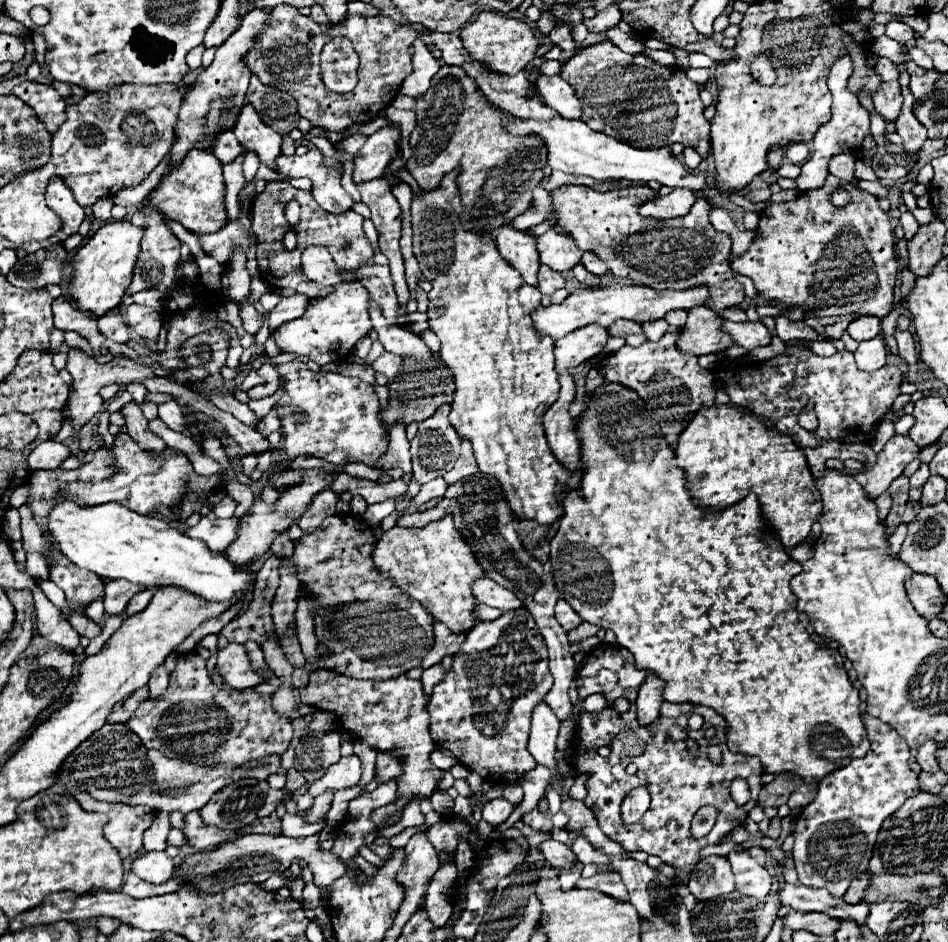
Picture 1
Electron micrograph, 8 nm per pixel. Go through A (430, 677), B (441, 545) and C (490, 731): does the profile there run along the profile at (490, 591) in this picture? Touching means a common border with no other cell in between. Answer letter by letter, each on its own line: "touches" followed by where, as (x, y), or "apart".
A: apart
B: touches (470, 587)
C: touches (512, 609)

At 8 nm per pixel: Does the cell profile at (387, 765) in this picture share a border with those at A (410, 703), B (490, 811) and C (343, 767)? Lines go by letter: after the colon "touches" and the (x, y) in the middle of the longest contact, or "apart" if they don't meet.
A: touches (397, 757)
B: apart
C: apart

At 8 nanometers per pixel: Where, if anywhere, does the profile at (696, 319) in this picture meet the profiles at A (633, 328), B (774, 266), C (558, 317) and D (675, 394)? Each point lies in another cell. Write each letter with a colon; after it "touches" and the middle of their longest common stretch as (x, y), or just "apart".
A: apart
B: apart
C: touches (697, 306)
D: touches (687, 352)

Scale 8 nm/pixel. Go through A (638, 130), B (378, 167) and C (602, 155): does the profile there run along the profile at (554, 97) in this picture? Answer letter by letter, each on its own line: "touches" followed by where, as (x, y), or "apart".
A: touches (574, 93)
B: apart
C: touches (568, 118)

